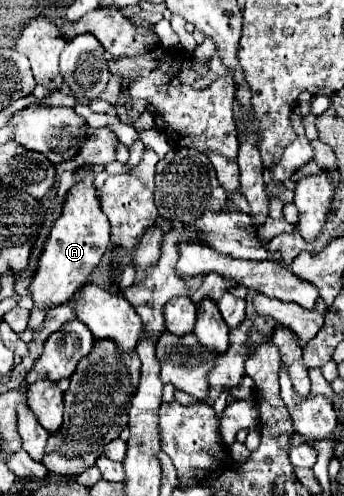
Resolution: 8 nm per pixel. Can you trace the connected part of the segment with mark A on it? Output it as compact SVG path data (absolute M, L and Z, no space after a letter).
M91 165L79 167L75 175L77 175L77 181L67 191L61 217L55 221L51 229L45 251L39 259L39 269L27 287L35 307L39 309L45 309L45 307L51 309L67 303L67 299L71 299L87 283L89 273L99 265L103 253L109 249L109 243L111 243L109 239L111 223L107 215L101 211L99 193L97 193L97 187L93 185L95 173Z

